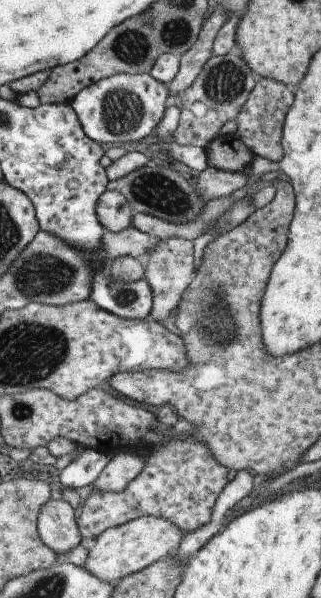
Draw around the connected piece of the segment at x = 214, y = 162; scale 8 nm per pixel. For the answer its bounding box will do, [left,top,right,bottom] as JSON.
[203,134,254,173]

